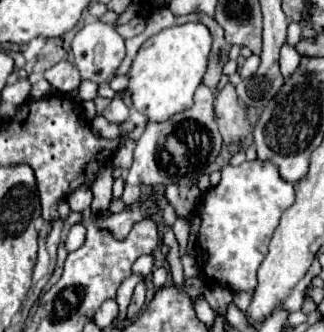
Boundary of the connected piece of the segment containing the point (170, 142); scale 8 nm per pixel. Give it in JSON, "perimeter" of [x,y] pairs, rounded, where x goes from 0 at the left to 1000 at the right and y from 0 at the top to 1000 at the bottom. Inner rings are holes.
{"perimeter":[[[620,253],[602,277],[602,313],[522,355],[515,367],[460,367],[441,410],[417,446],[417,482],[392,524],[392,554],[448,554],[448,560],[522,560],[546,554],[571,566],[583,548],[608,542],[639,494],[651,494],[688,440],[688,416],[657,361],[657,271]]]}

